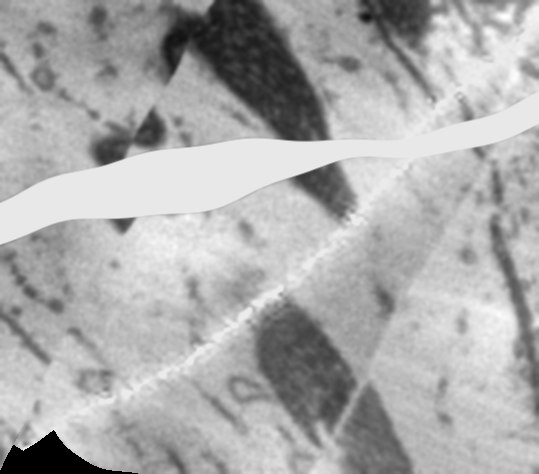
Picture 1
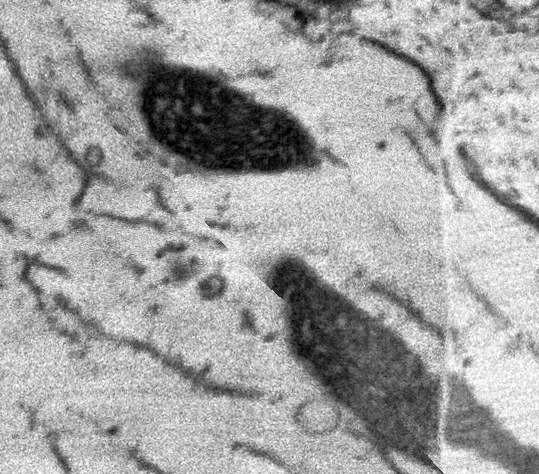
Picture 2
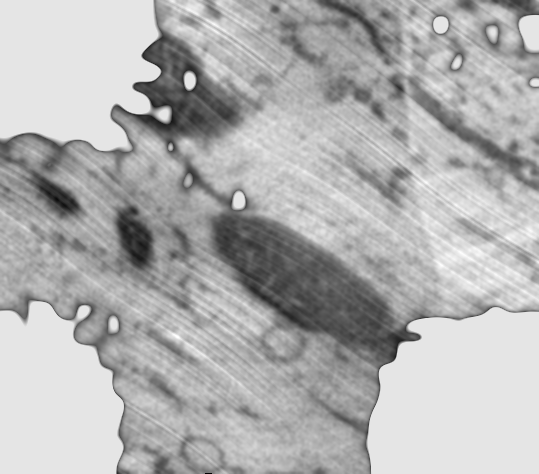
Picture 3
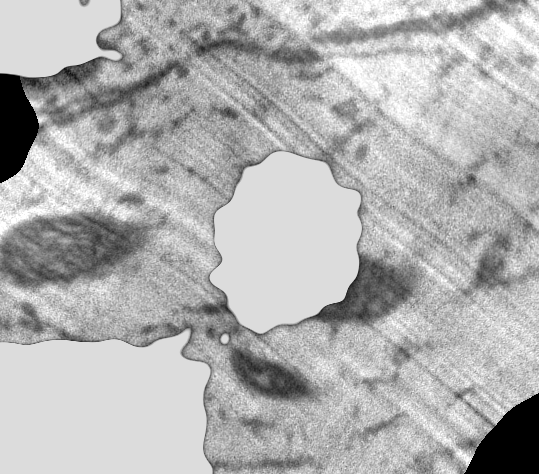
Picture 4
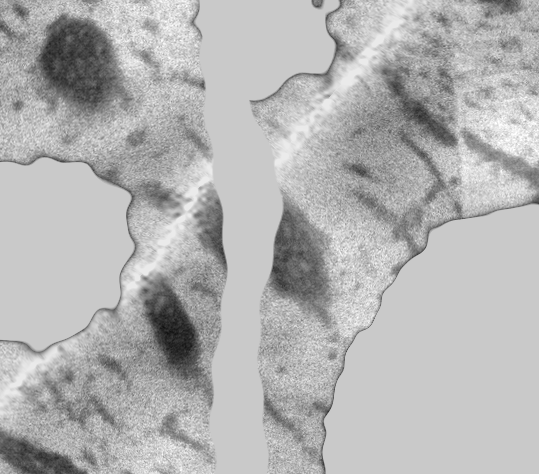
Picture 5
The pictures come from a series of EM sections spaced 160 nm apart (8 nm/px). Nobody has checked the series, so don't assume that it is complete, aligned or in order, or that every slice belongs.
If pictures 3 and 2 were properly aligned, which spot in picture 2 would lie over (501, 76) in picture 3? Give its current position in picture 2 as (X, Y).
(534, 141)

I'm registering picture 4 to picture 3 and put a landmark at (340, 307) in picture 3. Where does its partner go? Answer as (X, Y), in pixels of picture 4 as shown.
(423, 265)

